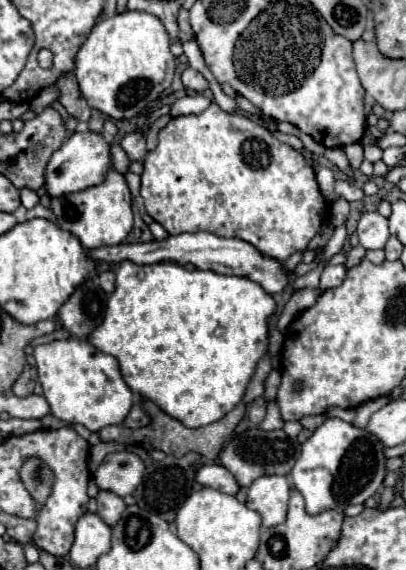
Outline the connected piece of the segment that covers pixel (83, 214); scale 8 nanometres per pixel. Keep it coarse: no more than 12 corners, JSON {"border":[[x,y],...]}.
{"border":[[110,168],[102,184],[52,198],[58,226],[84,248],[132,230],[132,196]]}

